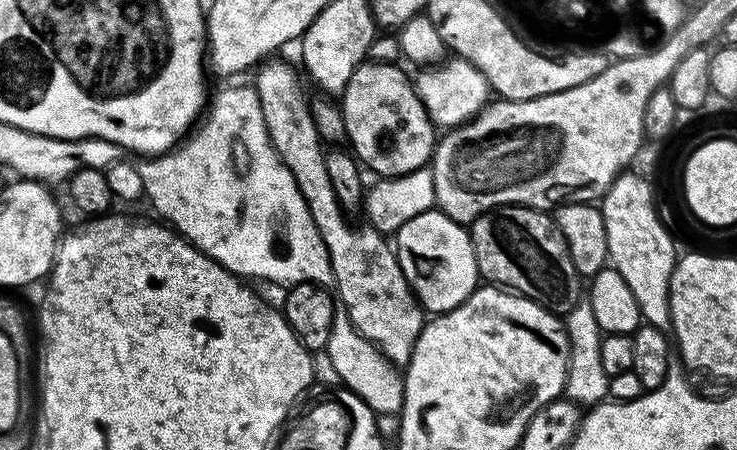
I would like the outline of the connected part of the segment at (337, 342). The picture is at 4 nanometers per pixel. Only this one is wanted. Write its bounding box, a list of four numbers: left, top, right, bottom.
[326,306,404,417]

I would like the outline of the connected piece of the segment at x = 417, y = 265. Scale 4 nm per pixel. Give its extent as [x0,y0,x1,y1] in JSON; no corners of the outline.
[394,210,478,314]

